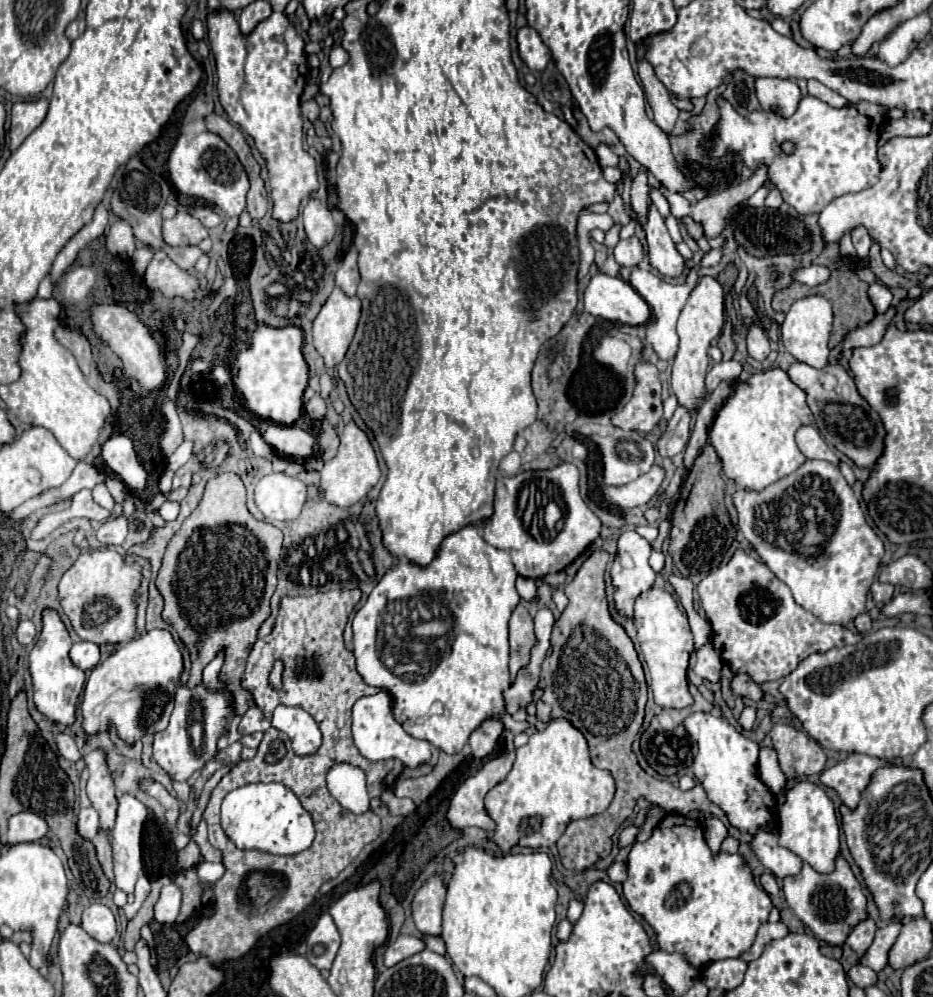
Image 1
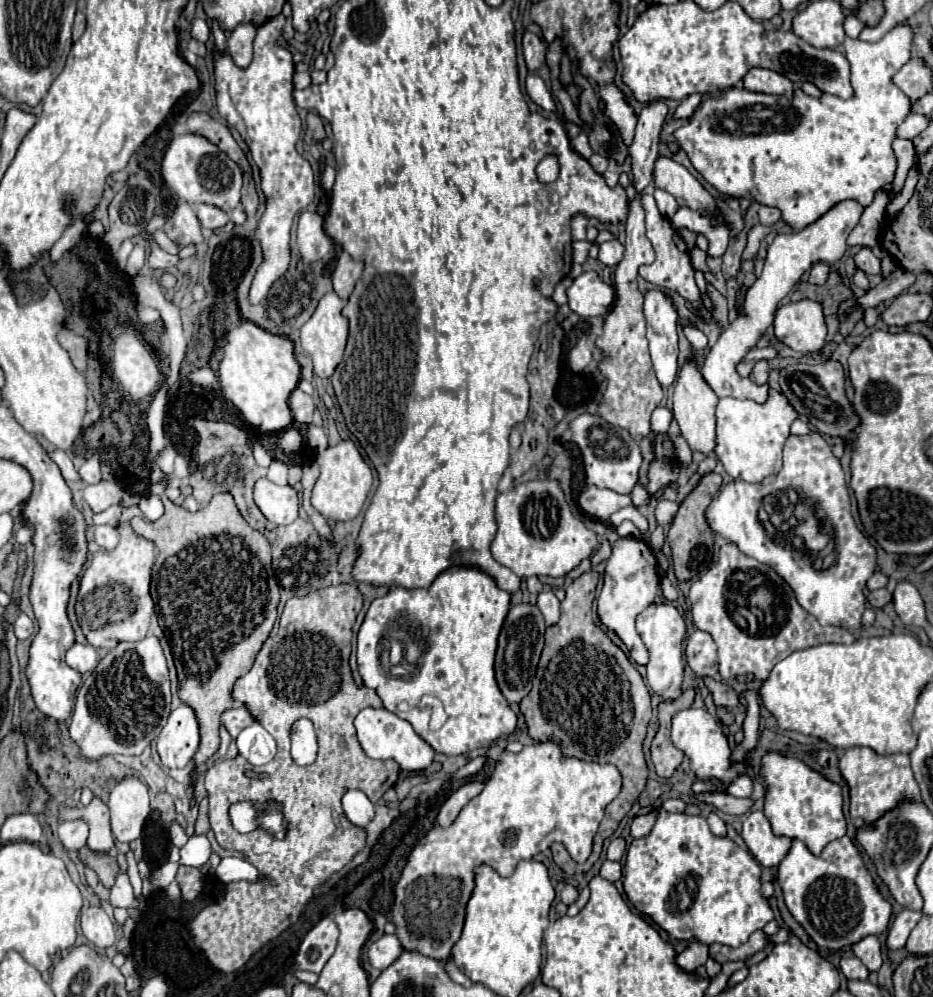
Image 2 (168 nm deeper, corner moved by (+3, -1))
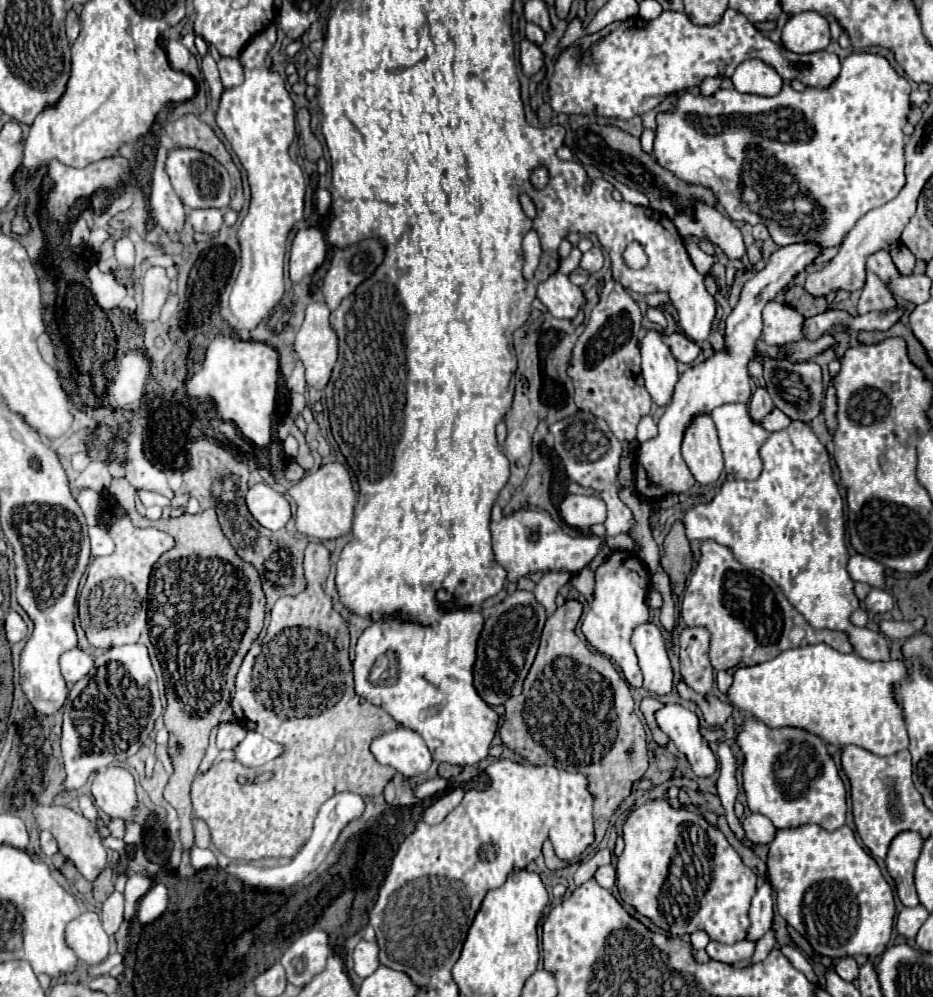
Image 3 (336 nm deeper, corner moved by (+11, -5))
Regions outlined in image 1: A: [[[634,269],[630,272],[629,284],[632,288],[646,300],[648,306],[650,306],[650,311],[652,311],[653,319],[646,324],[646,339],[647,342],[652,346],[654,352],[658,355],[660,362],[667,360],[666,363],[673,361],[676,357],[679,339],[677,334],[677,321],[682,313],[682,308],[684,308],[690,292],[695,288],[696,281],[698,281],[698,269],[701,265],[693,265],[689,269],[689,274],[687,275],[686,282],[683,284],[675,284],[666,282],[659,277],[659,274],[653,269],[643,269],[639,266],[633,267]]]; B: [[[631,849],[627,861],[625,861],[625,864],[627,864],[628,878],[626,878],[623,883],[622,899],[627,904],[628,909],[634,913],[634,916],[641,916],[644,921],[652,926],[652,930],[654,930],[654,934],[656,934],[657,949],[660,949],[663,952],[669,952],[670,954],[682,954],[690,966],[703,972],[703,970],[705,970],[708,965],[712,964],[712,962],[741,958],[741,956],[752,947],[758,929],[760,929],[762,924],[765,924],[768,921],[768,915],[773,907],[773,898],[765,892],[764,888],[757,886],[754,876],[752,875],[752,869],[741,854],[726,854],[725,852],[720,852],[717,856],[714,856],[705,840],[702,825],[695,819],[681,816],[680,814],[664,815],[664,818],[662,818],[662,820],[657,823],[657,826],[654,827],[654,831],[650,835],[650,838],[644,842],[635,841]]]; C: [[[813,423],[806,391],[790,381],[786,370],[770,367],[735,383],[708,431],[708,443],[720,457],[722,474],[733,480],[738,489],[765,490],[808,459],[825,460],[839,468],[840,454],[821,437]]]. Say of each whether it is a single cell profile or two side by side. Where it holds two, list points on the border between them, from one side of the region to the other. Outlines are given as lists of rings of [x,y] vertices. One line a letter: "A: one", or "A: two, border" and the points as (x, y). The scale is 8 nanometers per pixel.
A: one
B: one
C: two, border (812, 425), (800, 427), (794, 436), (798, 448), (809, 458)

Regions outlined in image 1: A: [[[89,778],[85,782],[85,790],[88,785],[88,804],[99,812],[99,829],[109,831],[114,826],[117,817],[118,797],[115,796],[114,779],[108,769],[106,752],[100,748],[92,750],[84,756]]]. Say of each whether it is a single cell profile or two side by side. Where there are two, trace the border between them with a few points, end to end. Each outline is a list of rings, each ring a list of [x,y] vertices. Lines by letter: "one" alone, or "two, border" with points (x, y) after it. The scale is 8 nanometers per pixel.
A: one

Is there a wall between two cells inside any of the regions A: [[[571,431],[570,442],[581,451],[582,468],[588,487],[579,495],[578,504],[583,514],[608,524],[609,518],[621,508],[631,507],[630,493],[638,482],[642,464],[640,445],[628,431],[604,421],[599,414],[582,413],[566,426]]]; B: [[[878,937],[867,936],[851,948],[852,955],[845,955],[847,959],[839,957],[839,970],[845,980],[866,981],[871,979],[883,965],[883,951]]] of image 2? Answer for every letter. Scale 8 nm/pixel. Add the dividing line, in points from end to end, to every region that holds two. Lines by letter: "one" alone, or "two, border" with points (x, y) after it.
A: two, border (588, 485), (610, 488), (621, 494), (629, 495)
B: two, border (852, 955), (855, 955), (872, 973)

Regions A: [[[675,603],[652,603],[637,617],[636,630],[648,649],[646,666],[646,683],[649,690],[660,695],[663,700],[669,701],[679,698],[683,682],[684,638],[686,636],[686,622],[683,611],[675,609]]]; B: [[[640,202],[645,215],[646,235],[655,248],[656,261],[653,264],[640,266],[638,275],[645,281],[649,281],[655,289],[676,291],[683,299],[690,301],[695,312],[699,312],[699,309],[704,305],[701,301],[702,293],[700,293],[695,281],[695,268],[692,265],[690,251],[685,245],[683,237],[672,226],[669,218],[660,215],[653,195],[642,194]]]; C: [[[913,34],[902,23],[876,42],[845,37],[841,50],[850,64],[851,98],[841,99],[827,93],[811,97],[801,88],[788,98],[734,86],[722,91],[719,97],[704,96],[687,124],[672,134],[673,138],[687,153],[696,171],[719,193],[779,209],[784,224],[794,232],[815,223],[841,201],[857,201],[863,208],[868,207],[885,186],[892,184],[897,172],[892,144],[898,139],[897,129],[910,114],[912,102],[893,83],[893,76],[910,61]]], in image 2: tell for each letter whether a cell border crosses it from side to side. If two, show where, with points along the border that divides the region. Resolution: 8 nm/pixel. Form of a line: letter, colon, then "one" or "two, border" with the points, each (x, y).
A: one
B: one
C: one

